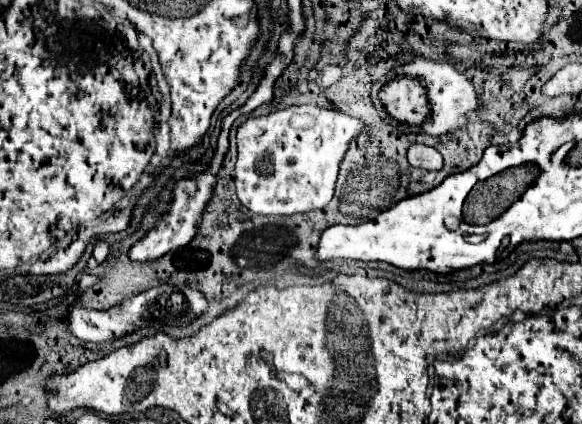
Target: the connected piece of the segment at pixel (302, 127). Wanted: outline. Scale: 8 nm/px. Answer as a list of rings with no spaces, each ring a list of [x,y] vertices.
[[[290,106],[268,116],[248,118],[238,128],[236,192],[254,214],[290,216],[324,208],[334,196],[340,162],[352,138],[366,132],[360,118],[318,106]]]

